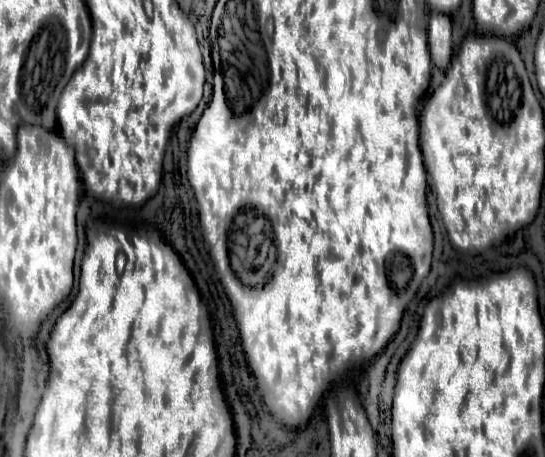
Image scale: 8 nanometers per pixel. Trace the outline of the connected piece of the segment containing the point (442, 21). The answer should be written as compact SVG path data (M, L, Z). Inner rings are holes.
M431 12L429 16L429 50L433 64L445 72L451 62L453 44L451 44L451 18L441 12Z

